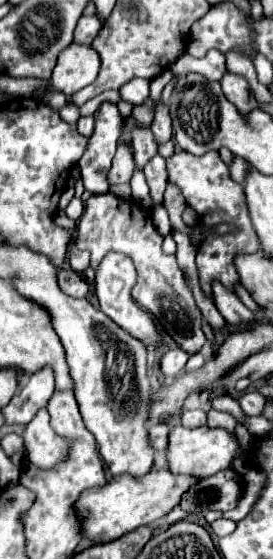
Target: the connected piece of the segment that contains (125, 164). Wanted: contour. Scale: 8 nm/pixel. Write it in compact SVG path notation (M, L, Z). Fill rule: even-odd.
M123 142L123 144L117 146L117 154L115 154L113 166L111 166L111 170L109 170L109 184L129 182L133 170L135 170L135 160L133 160L131 144Z

